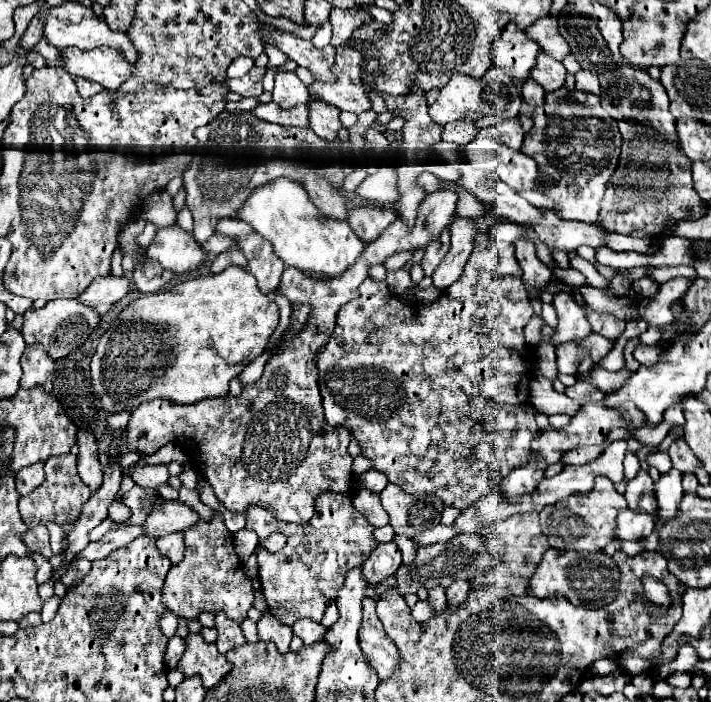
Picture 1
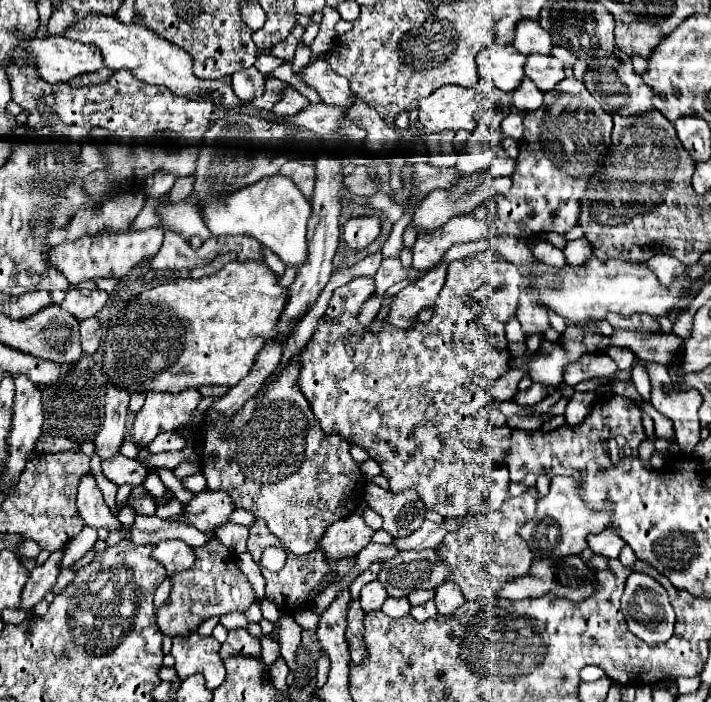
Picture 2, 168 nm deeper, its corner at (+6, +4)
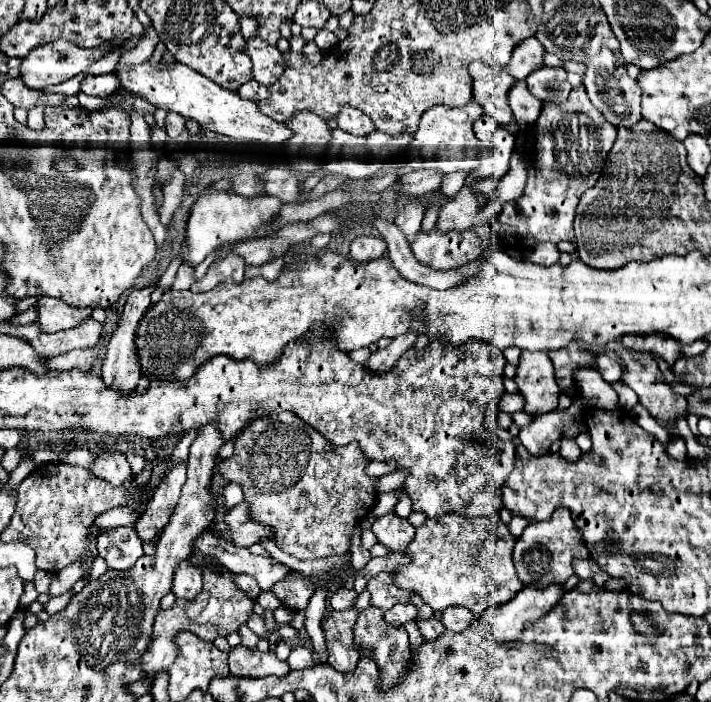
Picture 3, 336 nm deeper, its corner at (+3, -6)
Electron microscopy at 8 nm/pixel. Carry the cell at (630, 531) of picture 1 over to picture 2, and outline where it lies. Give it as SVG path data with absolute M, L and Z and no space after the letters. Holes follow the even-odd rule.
M607 526L599 534L587 536L587 542L589 542L589 548L595 554L603 554L603 556L609 556L609 558L617 558L619 556L619 550L625 546L623 538L611 526Z

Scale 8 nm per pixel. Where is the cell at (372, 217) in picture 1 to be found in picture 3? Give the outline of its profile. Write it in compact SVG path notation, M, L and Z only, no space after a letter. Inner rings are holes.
M360 236L350 244L350 256L358 262L368 262L378 256L384 256L386 242L376 236Z

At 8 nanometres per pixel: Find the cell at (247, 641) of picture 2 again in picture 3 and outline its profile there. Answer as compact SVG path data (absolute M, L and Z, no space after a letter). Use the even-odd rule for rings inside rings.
M236 646L230 652L230 674L232 676L252 676L252 678L278 676L282 678L288 672L290 672L288 662L278 660L274 652L262 654L258 648L246 648L246 646Z

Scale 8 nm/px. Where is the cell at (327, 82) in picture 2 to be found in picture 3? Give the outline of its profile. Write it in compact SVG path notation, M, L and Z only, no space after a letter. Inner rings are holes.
M344 106L336 118L338 126L344 130L344 132L350 132L354 136L368 136L370 132L374 132L374 122L362 114L360 110L352 108L352 106Z

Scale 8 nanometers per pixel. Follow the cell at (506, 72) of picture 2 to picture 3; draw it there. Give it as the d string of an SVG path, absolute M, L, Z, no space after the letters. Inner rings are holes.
M472 62L468 72L472 76L472 100L500 126L510 124L512 110L508 106L508 90L514 84L514 78L504 70L484 66L482 62Z

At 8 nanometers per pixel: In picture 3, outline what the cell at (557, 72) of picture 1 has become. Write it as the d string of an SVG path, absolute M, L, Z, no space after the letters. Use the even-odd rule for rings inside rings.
M540 68L528 78L528 90L542 102L564 102L570 92L564 68Z

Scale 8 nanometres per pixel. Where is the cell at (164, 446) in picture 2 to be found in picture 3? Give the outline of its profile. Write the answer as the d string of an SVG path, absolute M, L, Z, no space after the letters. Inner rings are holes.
M70 450L70 452L66 452L62 456L62 462L70 464L70 466L84 466L84 468L88 468L94 456L96 454L90 452L90 450Z

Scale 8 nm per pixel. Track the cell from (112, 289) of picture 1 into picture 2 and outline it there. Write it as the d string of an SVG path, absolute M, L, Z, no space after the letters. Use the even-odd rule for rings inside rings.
M73 286L67 294L65 294L65 300L61 302L61 308L71 312L77 320L87 320L91 316L95 316L107 302L109 294L105 290L91 290L89 296L83 296L81 294L81 288Z

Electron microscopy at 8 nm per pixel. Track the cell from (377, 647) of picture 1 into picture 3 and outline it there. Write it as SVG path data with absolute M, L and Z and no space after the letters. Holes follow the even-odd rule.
M348 608L342 612L328 612L322 620L328 664L338 672L352 672L358 662L358 650L354 646L354 622L358 616L358 608Z

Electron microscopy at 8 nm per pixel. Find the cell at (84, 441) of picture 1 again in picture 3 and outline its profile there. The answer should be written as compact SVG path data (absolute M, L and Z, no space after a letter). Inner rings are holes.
M130 526L102 532L98 536L98 552L110 570L130 570L144 554L142 540Z

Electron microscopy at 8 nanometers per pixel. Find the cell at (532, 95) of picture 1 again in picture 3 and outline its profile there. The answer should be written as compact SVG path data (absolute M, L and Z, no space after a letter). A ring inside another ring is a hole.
M525 80L514 82L508 92L508 102L520 130L528 130L536 124L542 110L542 102L530 94Z

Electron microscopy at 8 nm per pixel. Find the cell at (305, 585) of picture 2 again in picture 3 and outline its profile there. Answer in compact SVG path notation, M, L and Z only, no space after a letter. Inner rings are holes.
M290 572L284 580L280 580L272 588L272 592L290 610L304 610L308 606L308 600L314 594L314 588L312 588L312 582L310 580L302 578L296 572Z

